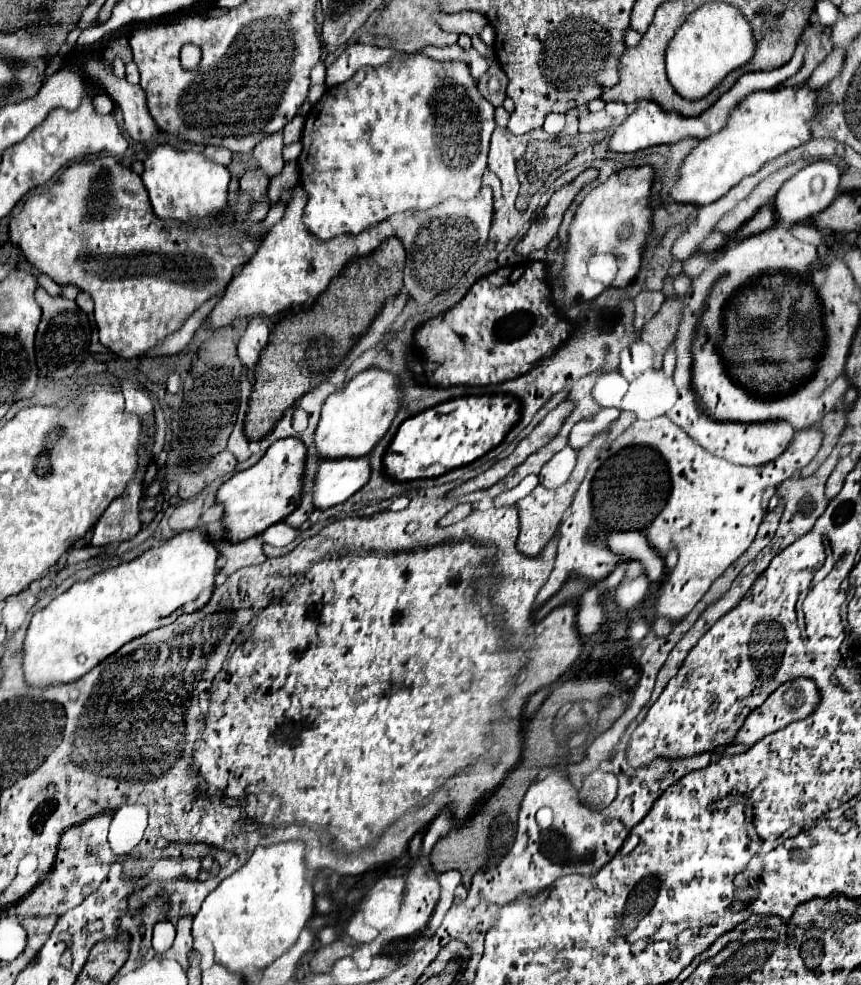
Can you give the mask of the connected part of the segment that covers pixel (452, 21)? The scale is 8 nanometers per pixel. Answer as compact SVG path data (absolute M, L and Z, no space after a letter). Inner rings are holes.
M461 11L453 15L437 15L437 23L443 31L465 33L469 37L479 35L479 31L487 25L487 17L479 15L477 11Z

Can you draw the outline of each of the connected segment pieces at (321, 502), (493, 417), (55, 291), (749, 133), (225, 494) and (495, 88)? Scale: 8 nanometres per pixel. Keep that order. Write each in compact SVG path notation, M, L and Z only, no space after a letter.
M343 457L323 461L315 481L315 509L329 509L347 501L353 493L367 485L371 477L369 457Z
M465 395L449 399L401 423L385 453L385 471L395 481L445 475L495 449L515 423L519 423L519 403L515 403L511 395Z
M39 275L39 285L49 293L49 295L61 295L61 285L57 285L51 277L47 277L47 275Z
M807 83L799 85L799 87L779 87L767 93L751 93L747 95L741 105L729 115L729 121L725 125L723 131L703 139L681 163L679 169L679 179L675 181L675 187L671 189L671 197L679 203L691 203L691 205L709 205L713 201L717 201L719 197L723 197L733 185L737 185L743 177L757 173L767 161L807 143L811 139L811 131L809 131L809 123L813 119L819 117L819 109L817 109L817 89L809 89Z
M287 437L275 441L263 459L253 467L235 473L223 487L217 491L217 503L225 505L223 523L225 523L225 537L229 541L245 541L267 527L279 523L289 513L293 513L303 495L303 475L305 475L305 457L307 447L301 439Z
M495 63L489 67L489 71L477 81L479 83L479 93L493 105L493 107L501 107L503 99L507 97L505 89L507 89L507 75L503 73L503 69Z

